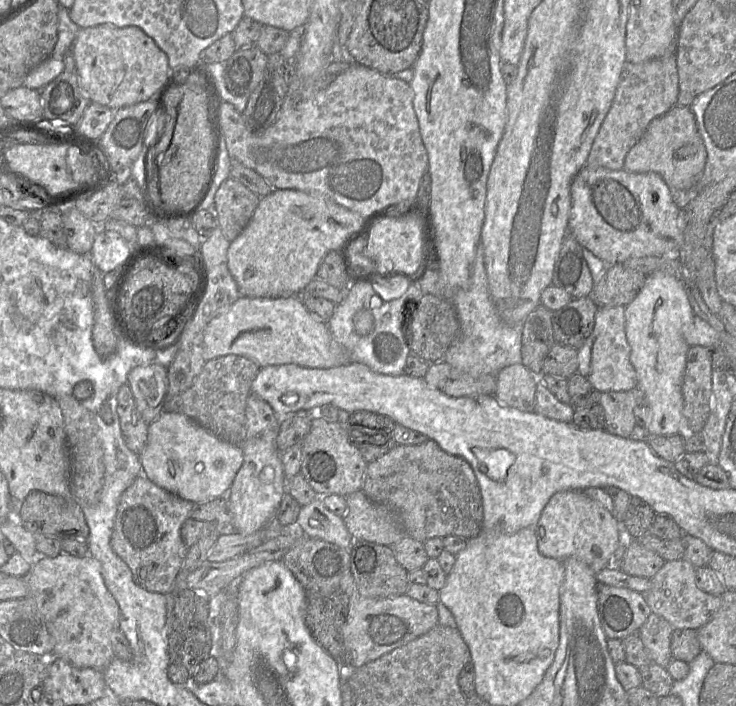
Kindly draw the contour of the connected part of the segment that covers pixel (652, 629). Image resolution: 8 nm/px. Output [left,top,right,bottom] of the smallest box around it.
[638,613,674,668]

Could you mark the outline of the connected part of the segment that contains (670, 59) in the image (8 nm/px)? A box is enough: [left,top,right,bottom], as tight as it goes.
[585,54,679,169]

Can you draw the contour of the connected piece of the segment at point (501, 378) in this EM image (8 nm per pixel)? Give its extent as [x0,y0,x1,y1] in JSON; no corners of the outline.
[496,364,538,412]

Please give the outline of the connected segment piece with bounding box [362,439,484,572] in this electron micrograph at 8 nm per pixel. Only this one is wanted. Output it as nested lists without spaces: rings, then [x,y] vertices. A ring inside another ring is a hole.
[[[434,440],[416,445],[396,445],[368,463],[362,488],[372,501],[395,511],[406,535],[391,545],[397,561],[408,571],[423,568],[429,556],[423,542],[433,537],[459,536],[470,539],[483,528],[480,487],[470,464],[444,451]]]

